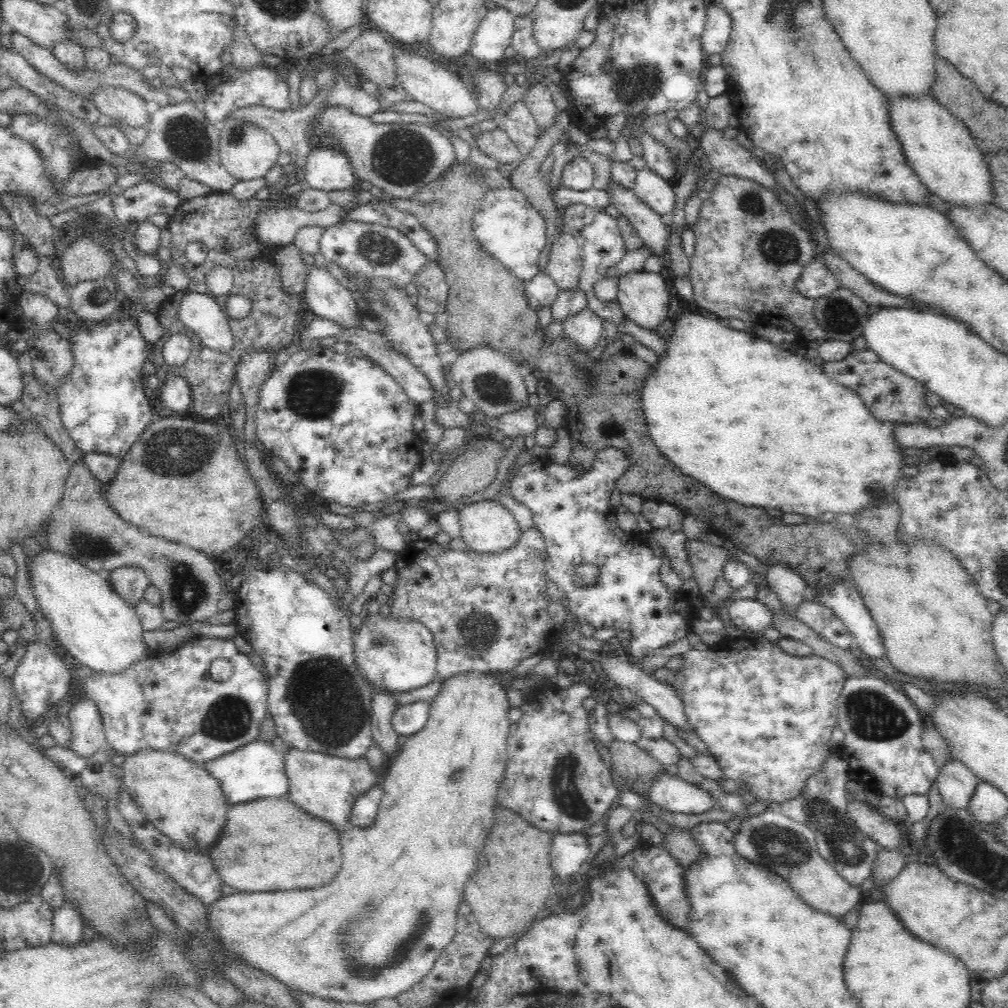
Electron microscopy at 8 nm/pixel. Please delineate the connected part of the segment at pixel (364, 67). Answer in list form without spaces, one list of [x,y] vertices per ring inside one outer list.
[[[369,25],[348,48],[340,53],[354,64],[358,76],[368,78],[377,86],[394,86],[398,79],[394,60],[394,42]]]

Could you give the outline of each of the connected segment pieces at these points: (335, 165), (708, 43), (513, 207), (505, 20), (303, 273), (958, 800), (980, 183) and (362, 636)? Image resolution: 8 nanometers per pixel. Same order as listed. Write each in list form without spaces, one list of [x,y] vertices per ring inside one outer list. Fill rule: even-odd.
[[[328,146],[311,150],[303,170],[305,187],[328,193],[352,189],[354,184],[355,174],[346,153]]]
[[[714,2],[708,6],[705,29],[701,36],[705,56],[721,54],[730,42],[731,18],[728,12]]]
[[[490,189],[473,218],[473,234],[493,259],[520,280],[529,281],[539,273],[538,258],[546,246],[544,217],[528,203],[518,189]]]
[[[498,6],[492,8],[470,40],[469,57],[482,62],[502,61],[504,51],[511,46],[514,31],[512,13]]]
[[[294,242],[278,248],[273,254],[273,261],[282,275],[282,286],[290,294],[301,295],[305,292],[307,272],[311,266],[302,256]]]
[[[952,759],[937,774],[938,789],[944,806],[967,809],[979,781],[976,775],[963,762]]]
[[[934,97],[926,98],[900,98],[900,100],[889,100],[890,124],[896,133],[897,139],[902,145],[904,156],[926,185],[930,194],[936,195],[950,206],[977,207],[980,205],[992,205],[994,200],[994,189],[992,173],[990,172],[986,156],[975,143],[975,139],[969,133],[970,129],[964,126],[956,118],[941,106]]]
[[[379,613],[362,615],[364,623],[353,635],[354,654],[357,667],[371,686],[401,695],[436,680],[436,647],[430,631],[422,623],[392,619],[390,615],[383,618]]]

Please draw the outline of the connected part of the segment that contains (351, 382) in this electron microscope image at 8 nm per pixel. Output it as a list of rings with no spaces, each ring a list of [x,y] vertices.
[[[306,345],[289,356],[283,366],[273,368],[262,384],[255,433],[265,451],[283,458],[317,498],[366,511],[394,501],[397,494],[414,486],[412,473],[424,461],[414,444],[413,424],[418,414],[418,404],[374,360],[338,353],[321,345],[314,348]]]

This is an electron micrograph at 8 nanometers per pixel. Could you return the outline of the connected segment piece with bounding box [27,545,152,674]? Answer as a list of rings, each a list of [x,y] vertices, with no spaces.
[[[46,545],[37,555],[27,558],[27,569],[32,576],[31,589],[39,611],[48,619],[69,660],[79,662],[94,673],[118,674],[152,654],[143,639],[144,630],[136,611],[111,587],[107,573],[94,572],[71,556],[54,552]]]

